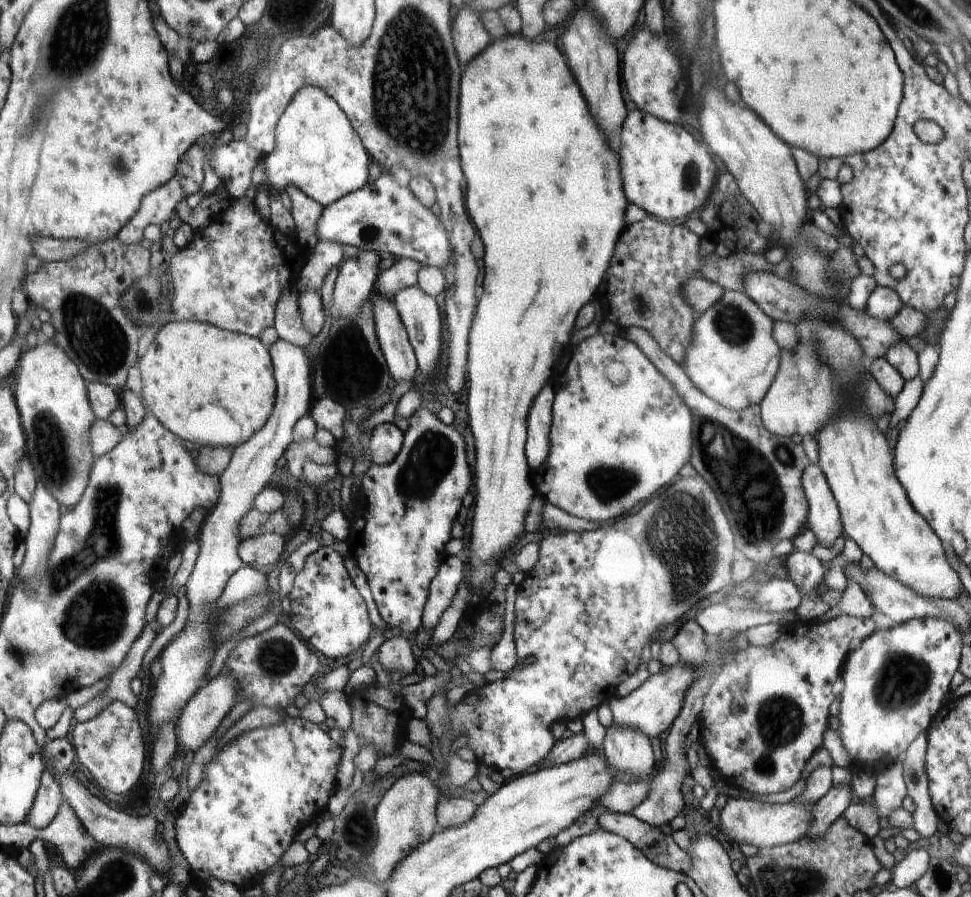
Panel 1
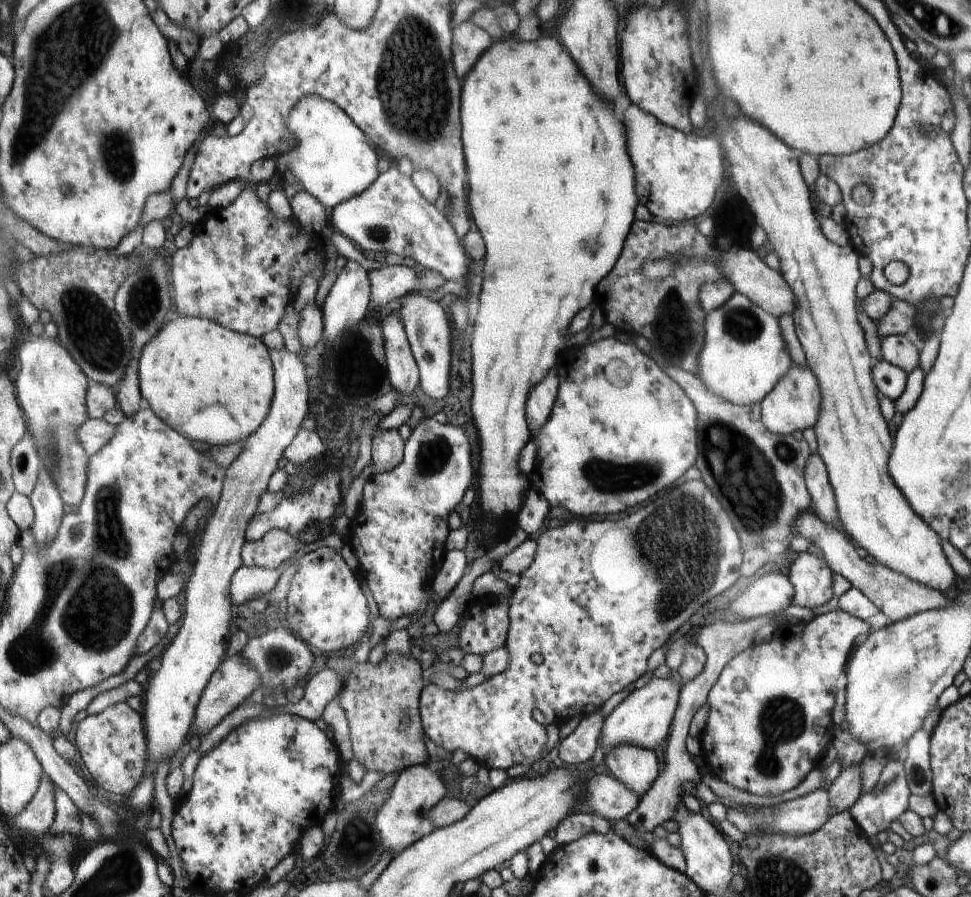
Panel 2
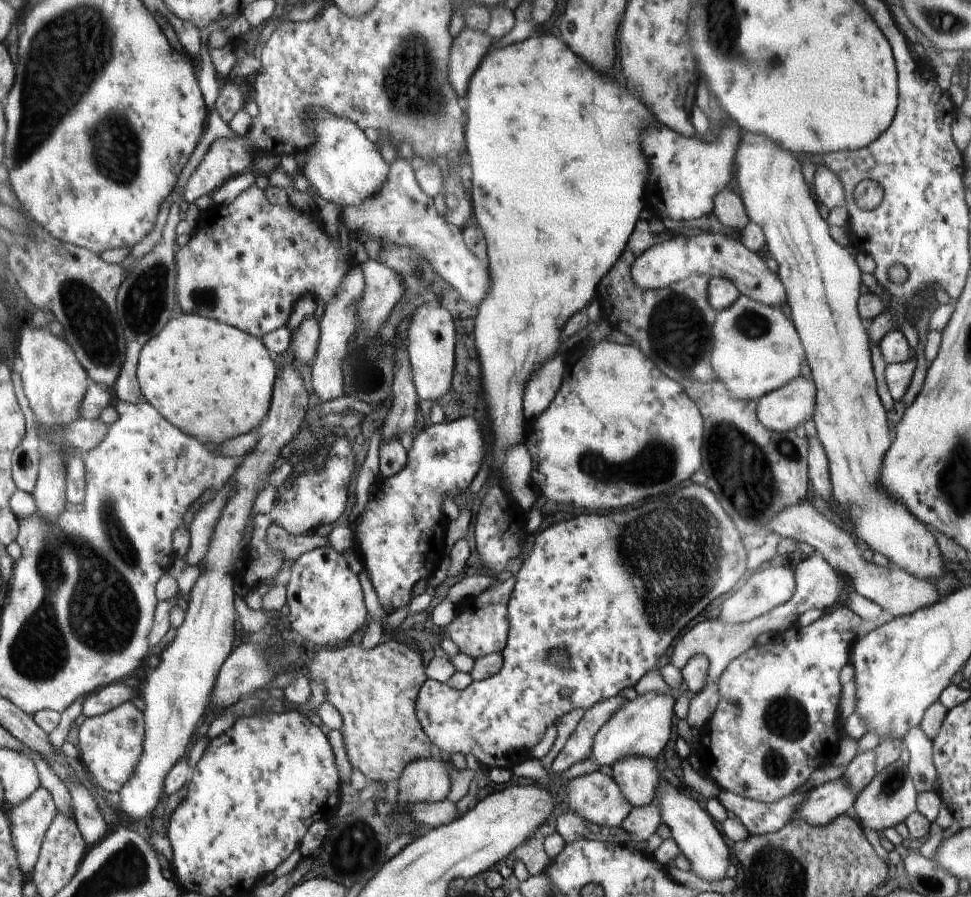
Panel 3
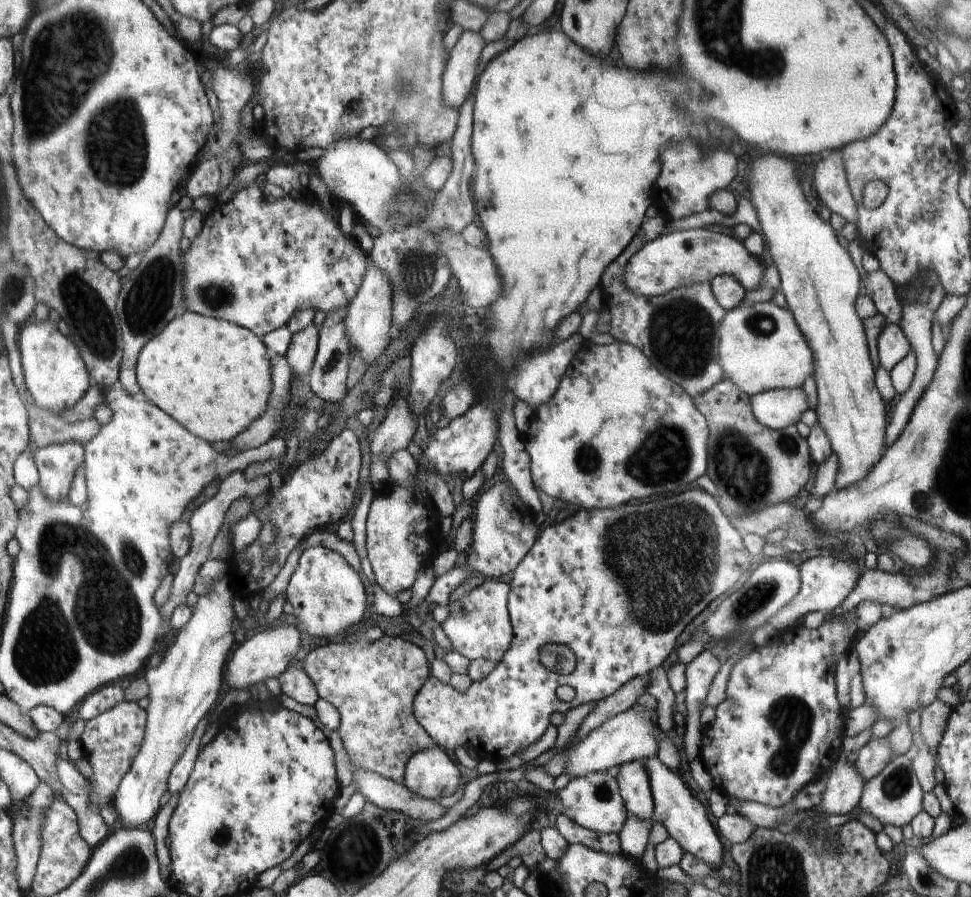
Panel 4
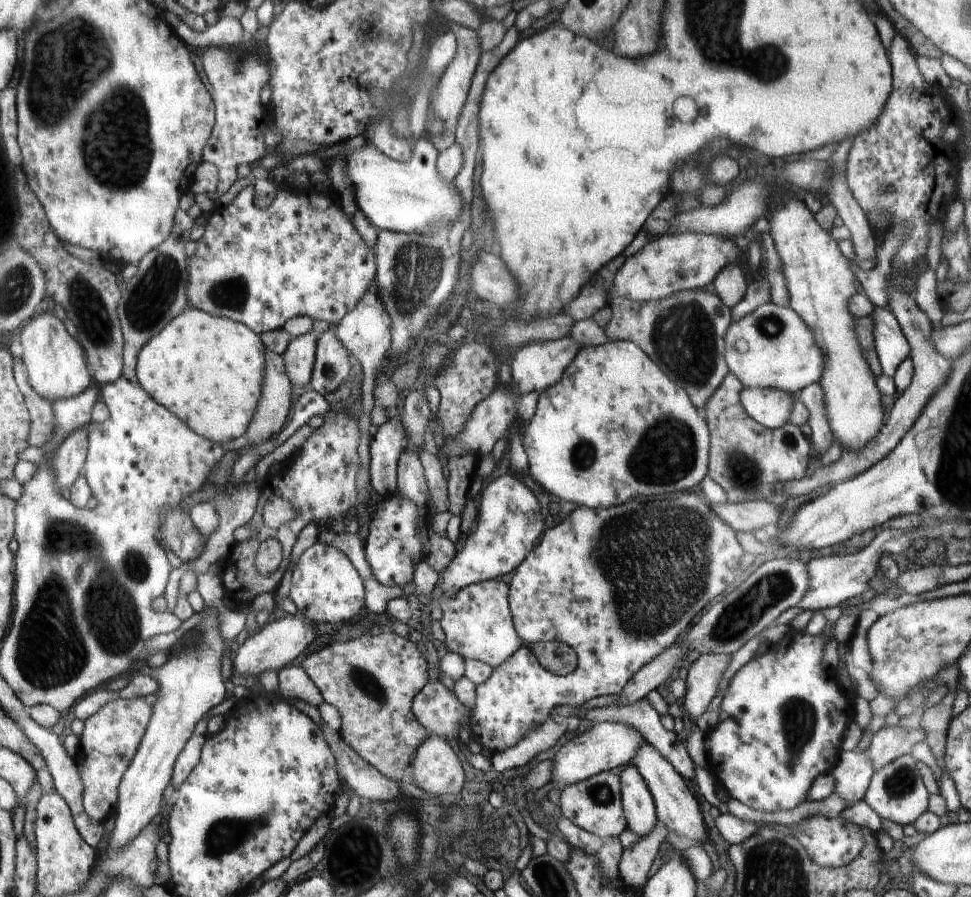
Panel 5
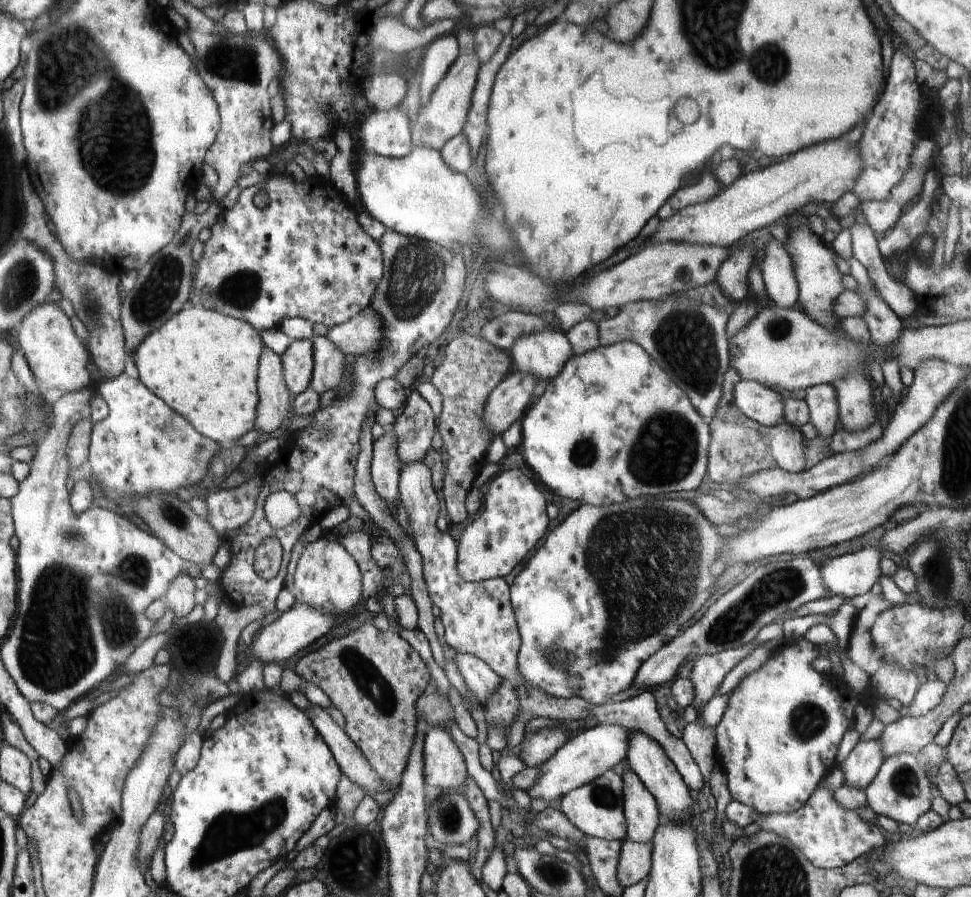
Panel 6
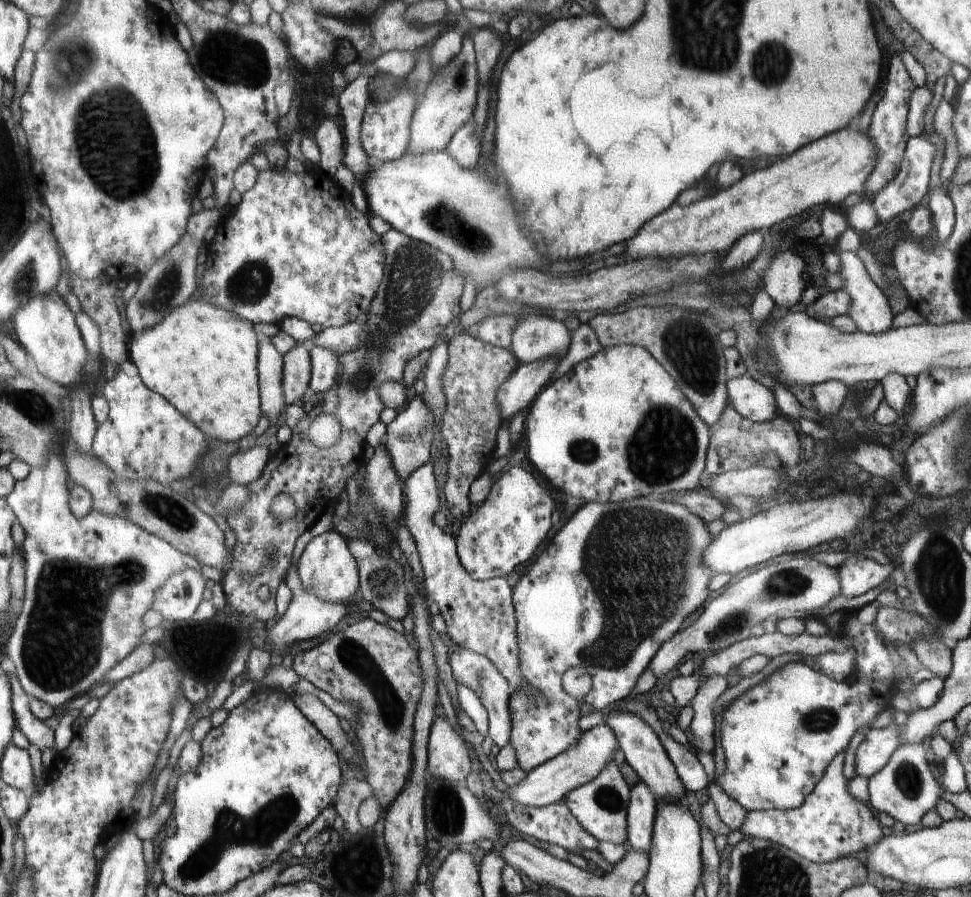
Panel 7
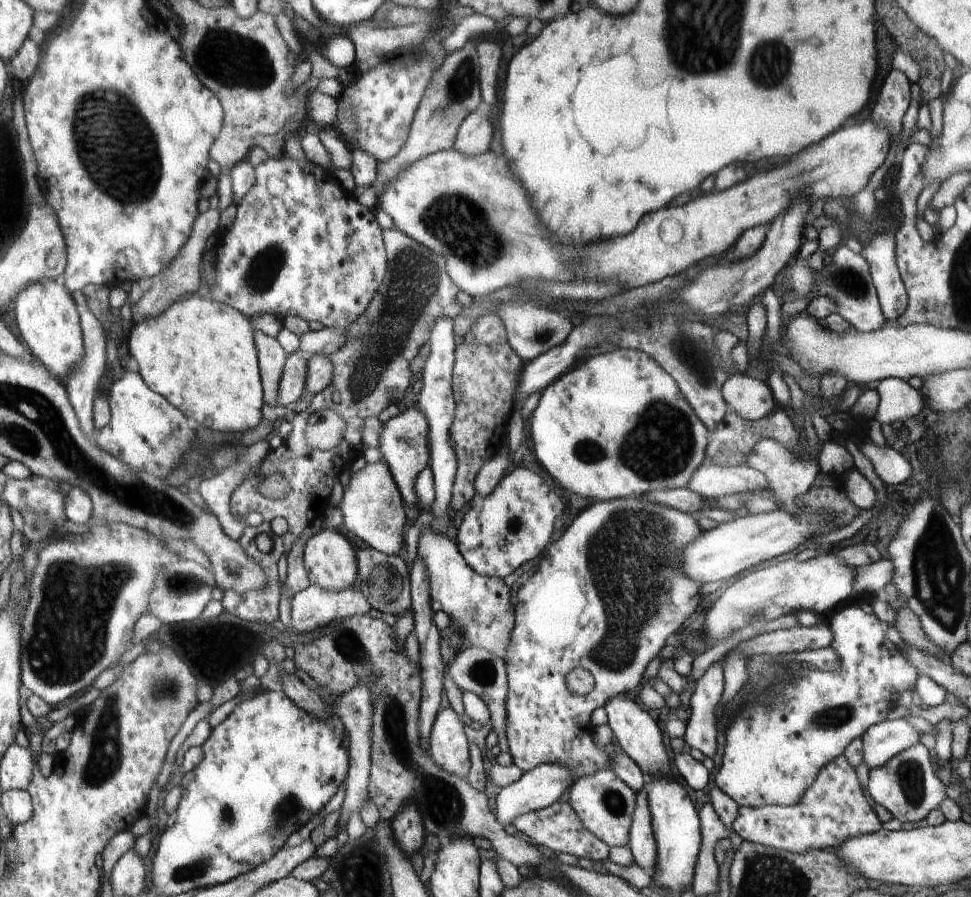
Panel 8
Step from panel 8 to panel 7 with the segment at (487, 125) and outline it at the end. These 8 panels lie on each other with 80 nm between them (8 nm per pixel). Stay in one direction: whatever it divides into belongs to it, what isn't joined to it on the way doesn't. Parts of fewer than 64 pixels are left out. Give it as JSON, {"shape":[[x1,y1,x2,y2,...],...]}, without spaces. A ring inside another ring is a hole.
{"shape":[[470,120,451,138,445,151,466,168,476,168,480,158,481,134]]}

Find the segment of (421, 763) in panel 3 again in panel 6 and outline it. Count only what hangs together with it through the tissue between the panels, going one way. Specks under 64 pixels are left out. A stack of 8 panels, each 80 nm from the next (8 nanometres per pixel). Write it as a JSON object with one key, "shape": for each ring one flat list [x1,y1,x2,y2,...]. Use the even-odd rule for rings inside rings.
{"shape":[[438,726,426,728,423,738,423,779,424,779,424,794,428,794,428,807,431,802,442,794,443,790,454,790,455,786,465,784,466,769,464,766,465,758,460,754,459,746,454,743,447,728]]}

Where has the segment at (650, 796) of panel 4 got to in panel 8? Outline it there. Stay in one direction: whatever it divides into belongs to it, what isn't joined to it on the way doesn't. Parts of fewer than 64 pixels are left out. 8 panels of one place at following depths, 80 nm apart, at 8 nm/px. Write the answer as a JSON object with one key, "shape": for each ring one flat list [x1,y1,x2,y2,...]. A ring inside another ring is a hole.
{"shape":[[642,788,635,801,635,812,631,820,630,842,627,845,633,854,633,860,636,860,640,867,652,875,657,863,657,846,646,788]]}

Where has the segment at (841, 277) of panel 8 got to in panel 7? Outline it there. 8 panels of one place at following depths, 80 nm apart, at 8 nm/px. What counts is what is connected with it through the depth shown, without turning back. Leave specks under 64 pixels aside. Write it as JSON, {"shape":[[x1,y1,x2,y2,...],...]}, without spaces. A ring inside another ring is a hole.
{"shape":[[838,251,842,263,842,270,838,273,844,280,844,290,851,296,851,306,849,314,852,320,857,324,857,327,863,333,872,333,873,335,887,333,893,328,892,320,896,316,891,309,890,300,883,293,880,286,871,278,866,264,862,258,855,252]]}

